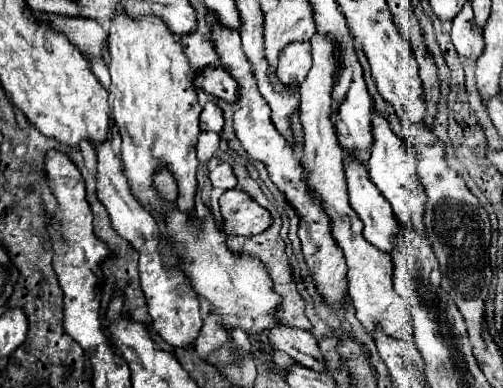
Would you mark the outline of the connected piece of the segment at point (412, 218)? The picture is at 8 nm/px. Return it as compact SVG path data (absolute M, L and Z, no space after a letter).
M374 115L374 149L370 149L370 151L372 151L372 157L370 157L370 165L368 165L368 175L370 175L372 183L388 199L388 203L392 205L400 223L412 225L422 237L426 237L422 217L424 217L428 197L426 197L424 187L422 187L418 173L416 173L418 161L408 151L404 141L392 133L390 125L380 115Z

